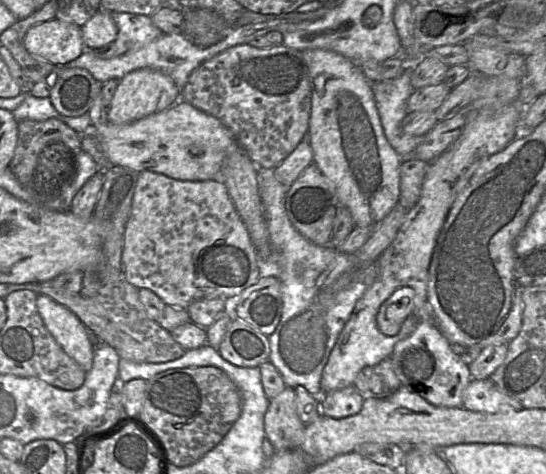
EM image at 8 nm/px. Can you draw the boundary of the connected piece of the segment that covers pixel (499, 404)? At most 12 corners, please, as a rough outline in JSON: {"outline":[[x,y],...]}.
{"outline":[[472,379],[462,407],[476,412],[516,412],[522,404],[489,379]]}

